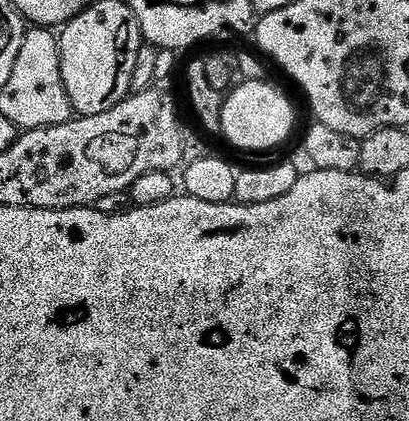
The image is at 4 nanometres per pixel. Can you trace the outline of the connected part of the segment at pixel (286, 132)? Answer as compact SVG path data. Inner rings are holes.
M241 83L224 105L221 134L242 151L270 151L278 147L294 131L294 107L282 91L270 83Z

